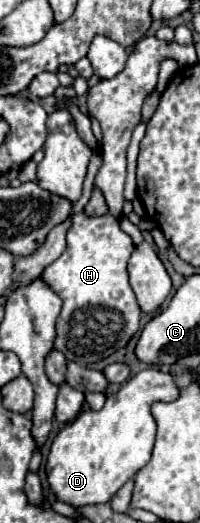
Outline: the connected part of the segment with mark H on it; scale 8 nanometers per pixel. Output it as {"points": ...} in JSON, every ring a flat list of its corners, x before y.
{"points":[[76,212,72,216,72,224,66,234,64,254,48,268,44,268,40,276,64,302,56,322,54,348,60,350,66,356,66,360,78,362,80,366,100,362,112,356,114,352,118,352,120,348,124,348,138,332,140,306,136,304,136,296,128,284,128,270,126,270,132,250,134,250,132,238,120,230,118,218,114,218,112,214,96,218,96,216,88,216,86,212]]}

